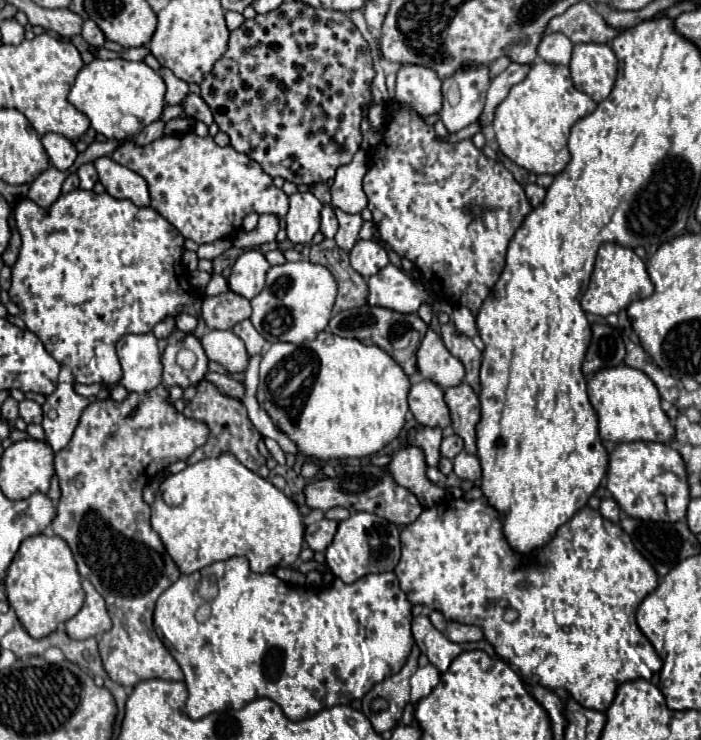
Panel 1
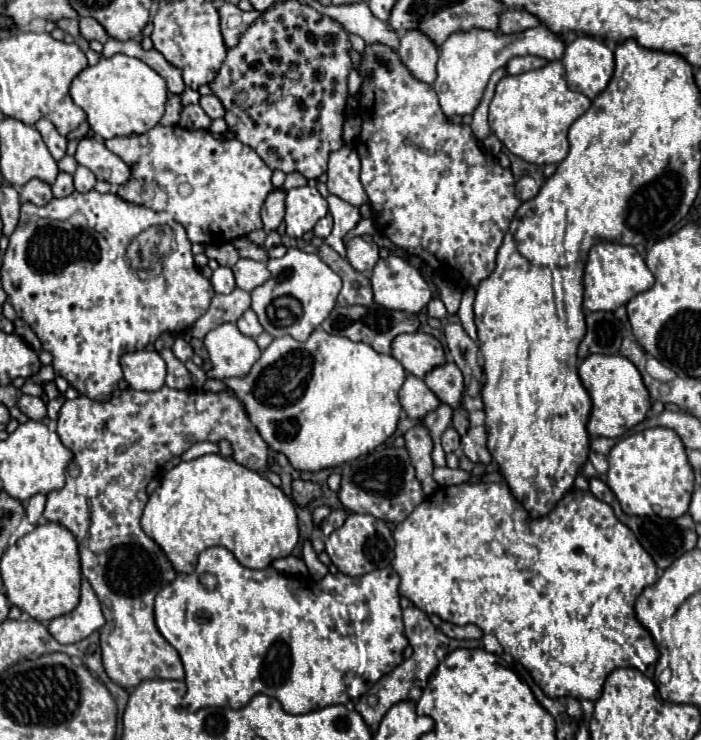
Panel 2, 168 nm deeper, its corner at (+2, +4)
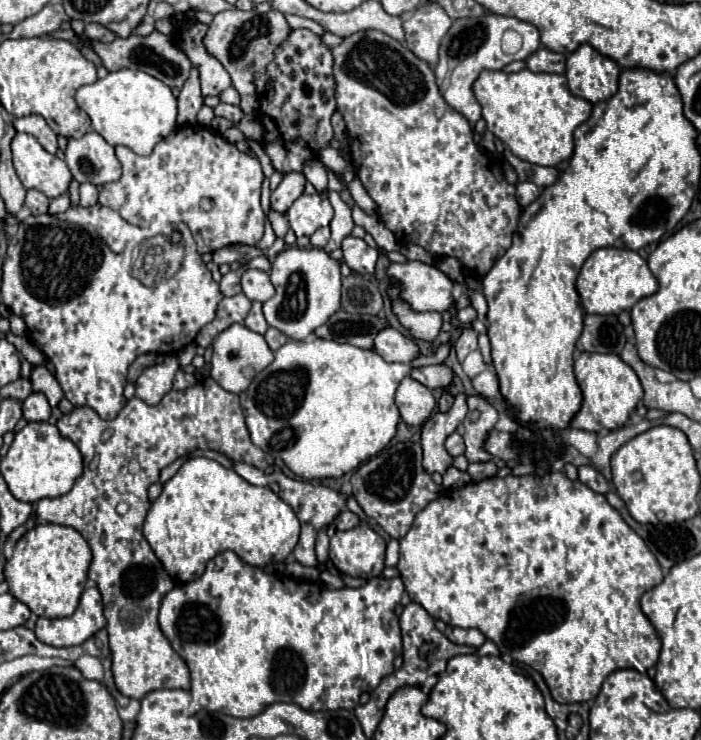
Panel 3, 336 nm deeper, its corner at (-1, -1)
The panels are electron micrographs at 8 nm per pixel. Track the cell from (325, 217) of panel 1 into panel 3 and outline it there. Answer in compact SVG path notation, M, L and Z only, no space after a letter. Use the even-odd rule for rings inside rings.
M318 228L318 230L310 236L310 242L312 242L312 246L316 246L316 248L324 248L328 240L330 240L330 230L328 230L328 228Z

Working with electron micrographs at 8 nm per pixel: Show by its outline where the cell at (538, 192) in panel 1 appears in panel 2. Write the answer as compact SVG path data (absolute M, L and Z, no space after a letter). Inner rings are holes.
M521 177L521 179L517 181L517 197L519 197L521 201L533 199L537 193L539 193L539 183L537 183L535 179L531 179L531 177Z

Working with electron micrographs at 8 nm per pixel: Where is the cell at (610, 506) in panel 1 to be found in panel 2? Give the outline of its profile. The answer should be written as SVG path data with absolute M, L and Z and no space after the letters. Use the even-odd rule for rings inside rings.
M591 477L591 479L589 479L589 489L591 489L591 493L593 493L597 499L601 499L601 501L605 501L605 503L611 503L611 501L613 501L613 491L607 487L605 481L601 481L601 479L597 479L597 477Z

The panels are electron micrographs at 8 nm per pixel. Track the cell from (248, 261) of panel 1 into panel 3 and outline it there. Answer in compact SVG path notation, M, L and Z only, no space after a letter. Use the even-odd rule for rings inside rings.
M250 268L242 274L242 290L254 302L266 302L274 296L274 286L266 272Z

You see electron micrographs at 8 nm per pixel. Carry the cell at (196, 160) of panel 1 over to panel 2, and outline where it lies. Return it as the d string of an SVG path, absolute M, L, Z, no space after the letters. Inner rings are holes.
M157 125L145 135L113 137L107 139L105 145L109 151L121 157L131 169L131 181L127 181L127 185L117 187L117 195L135 205L171 213L173 219L187 229L187 237L191 243L223 245L237 237L245 237L253 229L263 227L259 211L265 197L275 189L271 183L271 169L251 147L243 145L241 141L237 139L219 141L205 129L193 131L193 129L183 129L179 125L171 125L171 127ZM183 183L191 185L191 193L185 197L179 193L179 187Z

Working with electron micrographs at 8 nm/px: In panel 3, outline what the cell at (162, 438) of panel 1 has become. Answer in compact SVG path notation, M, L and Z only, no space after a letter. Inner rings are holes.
M211 378L182 390L180 396L178 390L170 390L154 406L134 396L112 420L102 420L88 406L76 406L56 422L56 428L82 452L84 472L68 494L40 500L36 516L52 524L72 526L92 550L88 578L96 582L102 594L116 688L136 700L160 688L188 690L188 666L158 626L160 602L174 588L174 580L142 536L142 522L150 508L148 486L158 480L162 468L198 448L222 452L234 462L246 462L260 470L272 466L274 458L252 444L238 396L216 388ZM120 500L130 504L126 516L116 512Z

